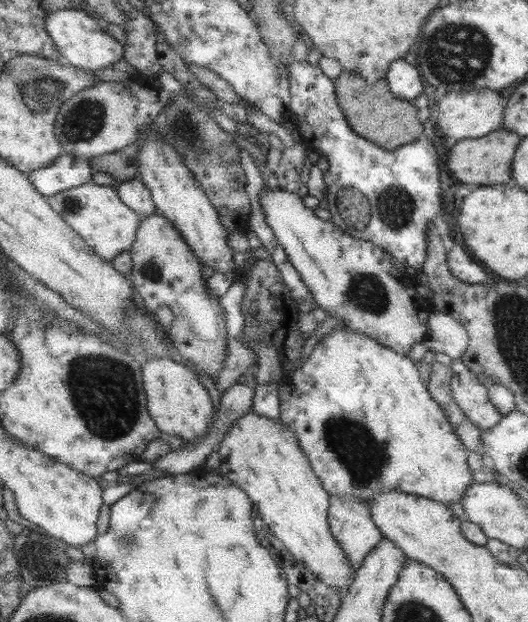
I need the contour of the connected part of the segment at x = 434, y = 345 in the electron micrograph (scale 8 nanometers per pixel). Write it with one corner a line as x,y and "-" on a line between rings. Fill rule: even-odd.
435,309
428,316
427,332
422,344
428,350
443,352
452,359
460,359
467,350
469,335
455,318

